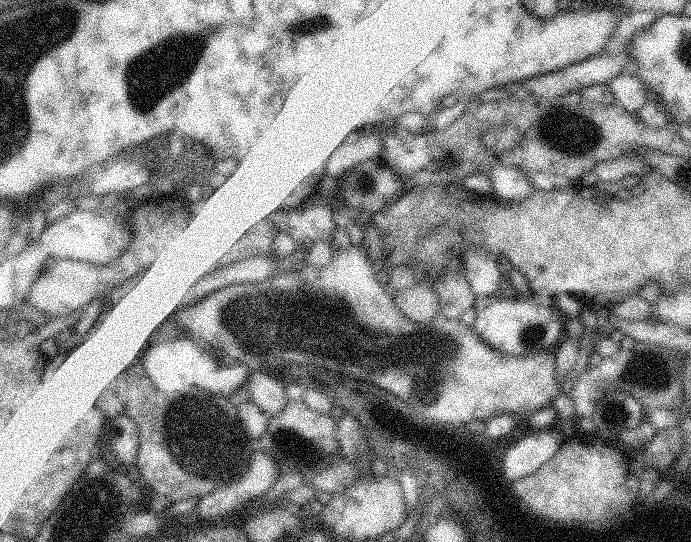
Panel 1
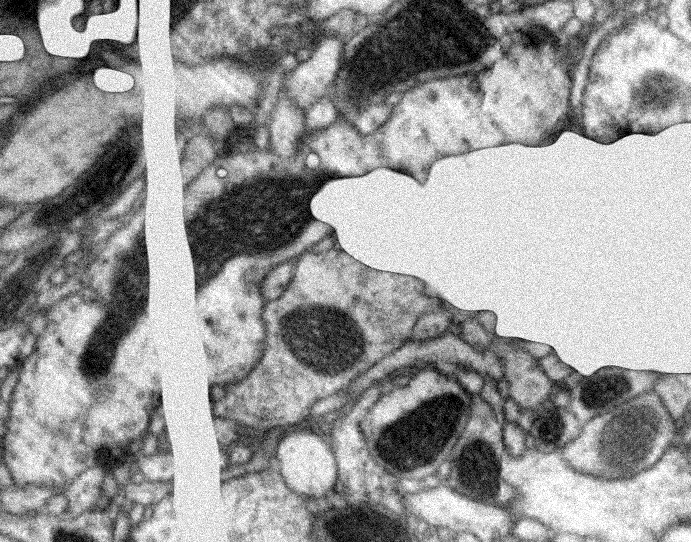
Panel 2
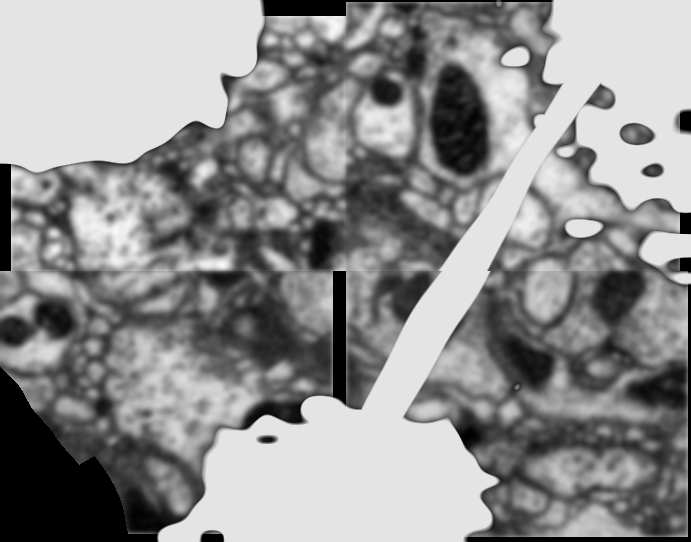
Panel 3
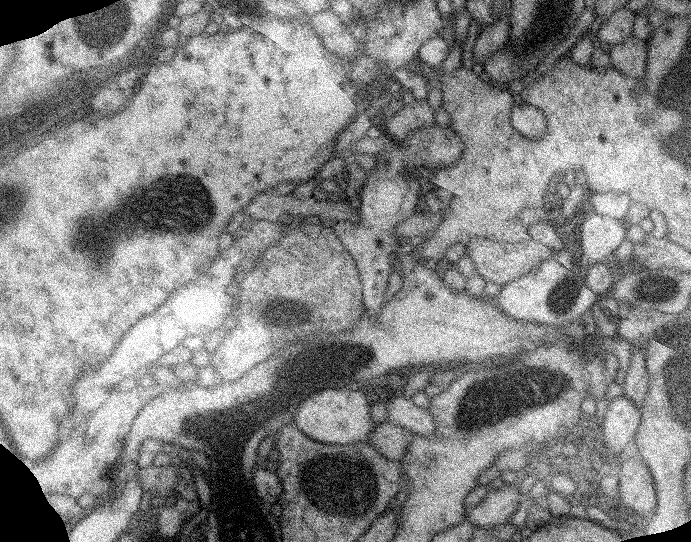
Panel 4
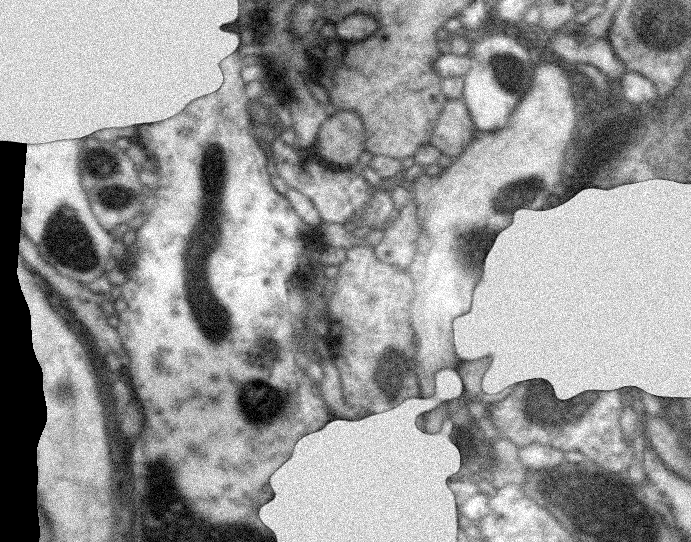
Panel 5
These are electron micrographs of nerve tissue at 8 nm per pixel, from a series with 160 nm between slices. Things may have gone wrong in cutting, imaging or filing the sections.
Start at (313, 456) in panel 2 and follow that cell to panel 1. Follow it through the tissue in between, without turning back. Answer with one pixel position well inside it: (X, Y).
(186, 373)

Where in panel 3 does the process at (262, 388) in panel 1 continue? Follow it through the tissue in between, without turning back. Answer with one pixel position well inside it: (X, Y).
(526, 219)

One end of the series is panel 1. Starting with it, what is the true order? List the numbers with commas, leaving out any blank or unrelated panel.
1, 5, 4, 3, 2

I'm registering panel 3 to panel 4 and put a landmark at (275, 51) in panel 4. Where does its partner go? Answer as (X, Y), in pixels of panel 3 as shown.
(107, 337)

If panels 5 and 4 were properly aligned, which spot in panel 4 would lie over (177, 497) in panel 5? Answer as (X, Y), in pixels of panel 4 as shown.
(68, 176)

